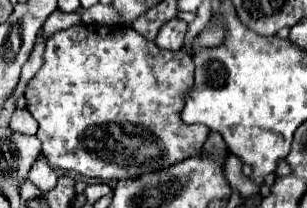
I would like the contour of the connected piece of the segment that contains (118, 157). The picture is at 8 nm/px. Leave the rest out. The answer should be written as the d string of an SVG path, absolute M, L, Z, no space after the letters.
M78 25L58 31L46 41L44 63L30 79L24 97L28 111L40 125L36 137L42 143L42 155L52 167L120 181L156 173L200 153L202 131L208 129L180 121L180 109L192 83L194 63L184 51L162 51L130 27Z

